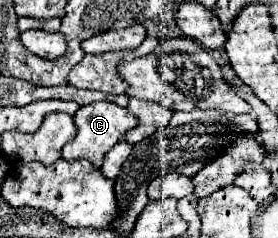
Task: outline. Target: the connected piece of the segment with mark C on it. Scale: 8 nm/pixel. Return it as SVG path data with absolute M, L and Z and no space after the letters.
M101 101L101 103L79 107L79 111L75 113L75 125L77 125L77 137L63 147L61 157L63 159L87 159L95 169L99 169L103 165L105 153L123 137L123 131L137 125L137 119L127 109L115 103L109 103L109 101Z

